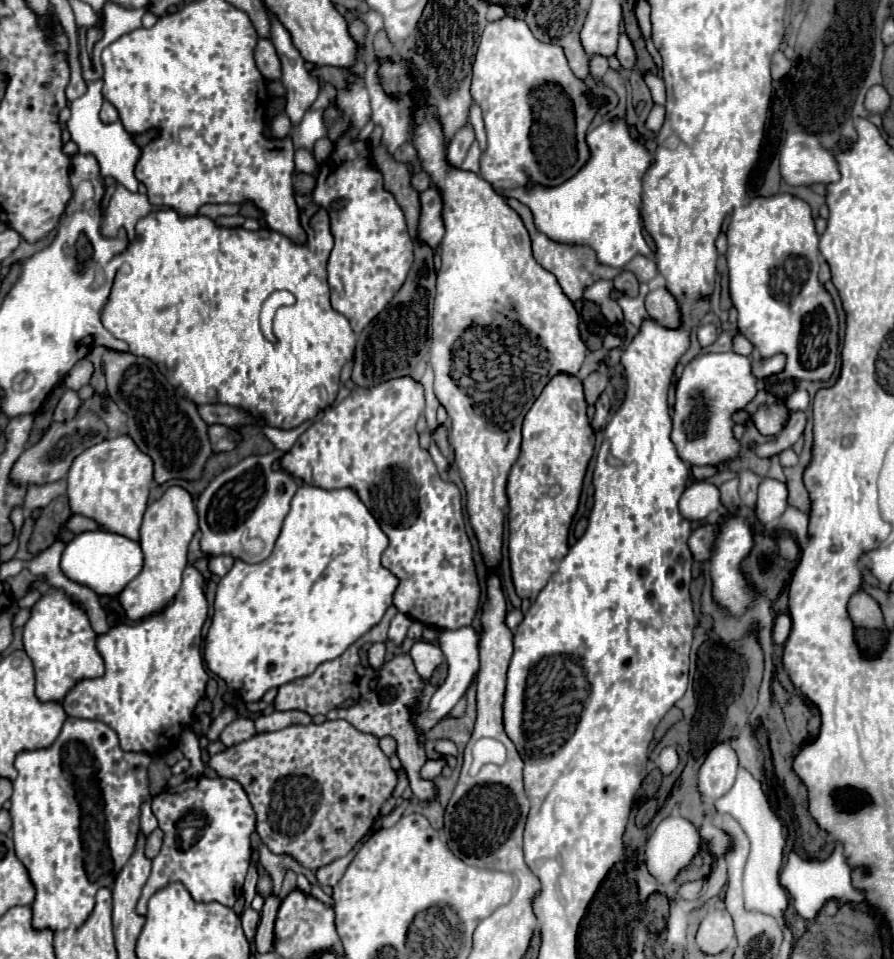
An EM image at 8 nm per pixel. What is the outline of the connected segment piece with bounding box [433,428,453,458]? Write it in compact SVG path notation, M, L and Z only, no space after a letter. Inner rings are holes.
M437 428L437 430L435 430L435 434L433 434L433 438L435 438L435 442L439 444L441 452L443 452L447 458L451 458L451 456L453 456L453 452L451 452L451 446L449 446L449 442L447 442L447 436L449 436L447 428Z

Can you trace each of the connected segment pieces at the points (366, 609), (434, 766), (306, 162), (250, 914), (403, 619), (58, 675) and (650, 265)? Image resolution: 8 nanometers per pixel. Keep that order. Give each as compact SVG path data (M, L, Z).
M303 484L291 500L291 510L283 522L281 534L275 542L271 556L259 564L245 564L241 560L235 560L233 568L219 580L217 596L215 596L215 604L213 604L213 608L215 608L213 622L211 622L207 640L205 640L205 660L207 660L209 670L213 674L217 674L227 684L229 690L239 694L243 702L259 702L271 688L279 688L291 680L305 678L305 676L313 674L319 664L339 658L355 640L359 640L367 630L371 630L383 618L385 610L391 606L391 596L393 596L399 580L387 568L381 566L381 554L385 548L387 548L387 536L381 532L379 524L375 522L371 512L363 506L363 502L359 500L359 496L353 490L349 490L349 488L323 490L317 486Z
M427 758L427 762L421 768L421 776L433 780L433 778L437 778L441 774L441 770L445 766L447 766L447 760L445 758Z
M297 148L295 150L295 172L315 174L315 168L317 168L317 162L313 154L307 148Z
M247 906L245 912L243 912L243 916L240 917L240 920L245 936L247 940L251 942L260 920L260 913L252 909L251 906Z
M397 612L395 618L391 620L391 626L389 626L389 640L393 640L395 644L401 644L405 634L407 634L407 630L409 630L409 626L411 626L409 616Z
M47 590L33 606L33 614L23 630L25 652L35 668L35 694L41 702L63 702L63 694L79 682L79 678L99 678L103 674L103 658L95 650L95 632L83 608L71 602L63 590Z
M635 256L631 262L629 262L629 268L631 272L639 278L639 282L649 282L657 276L657 266L655 266L655 260L653 258L647 258L647 256Z

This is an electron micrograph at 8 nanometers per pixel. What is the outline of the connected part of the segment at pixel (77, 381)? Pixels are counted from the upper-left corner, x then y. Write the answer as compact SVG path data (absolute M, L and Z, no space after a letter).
M83 358L71 368L71 374L67 374L65 386L71 390L79 390L91 382L91 376L93 376L93 364Z

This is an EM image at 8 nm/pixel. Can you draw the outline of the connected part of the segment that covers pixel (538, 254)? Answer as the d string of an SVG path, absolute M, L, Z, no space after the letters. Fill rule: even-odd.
M509 198L507 204L521 216L523 224L525 224L527 228L531 228L531 230L527 230L527 232L529 232L529 236L531 236L535 260L537 260L545 270L549 270L551 274L557 276L557 282L559 282L559 286L563 288L563 294L565 294L571 302L581 300L581 298L583 298L583 292L585 292L591 284L595 284L599 278L603 278L603 280L613 280L613 278L619 274L619 270L615 270L615 268L611 268L611 266L603 266L601 262L597 262L595 250L589 250L591 246L563 244L563 242L555 242L555 240L547 238L545 234L539 234L539 230L533 226L533 218L531 218L529 208L527 208L525 204L521 204L519 200ZM533 228L535 228L535 230L533 230Z

